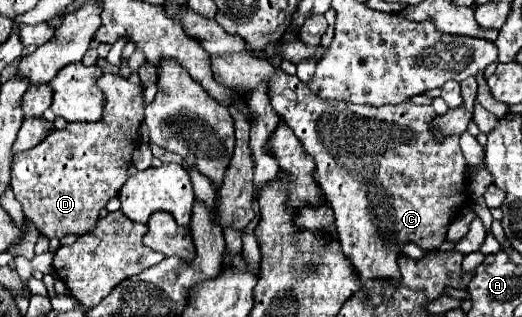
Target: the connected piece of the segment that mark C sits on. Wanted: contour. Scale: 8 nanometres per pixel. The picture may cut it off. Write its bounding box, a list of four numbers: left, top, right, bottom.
[211,52,471,282]

